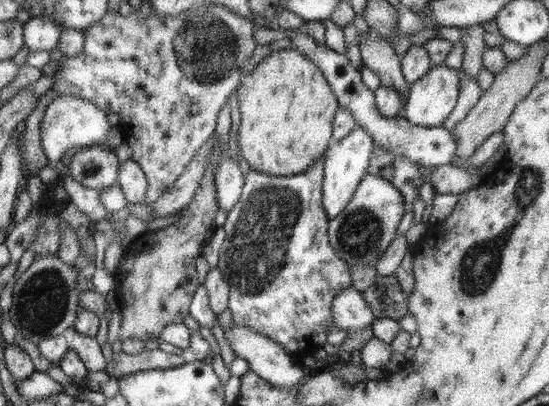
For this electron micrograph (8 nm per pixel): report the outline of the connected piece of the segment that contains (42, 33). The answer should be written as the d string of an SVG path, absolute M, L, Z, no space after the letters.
M31 18L24 23L24 45L30 52L47 51L57 48L63 29L50 18Z

